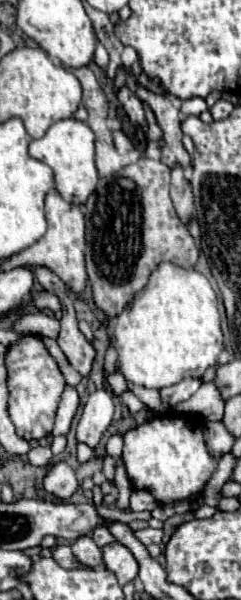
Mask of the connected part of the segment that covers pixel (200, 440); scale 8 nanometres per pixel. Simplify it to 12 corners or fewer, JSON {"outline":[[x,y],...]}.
{"outline":[[160,415],[124,433],[134,489],[202,495],[220,457],[200,423]]}

